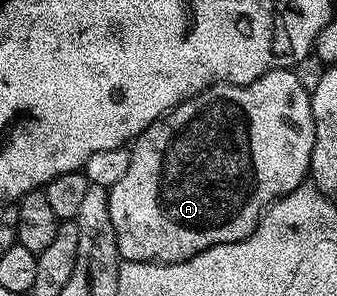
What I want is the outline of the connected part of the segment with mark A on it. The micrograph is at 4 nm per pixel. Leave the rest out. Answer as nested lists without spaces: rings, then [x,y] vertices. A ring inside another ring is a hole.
[[[296,70],[268,71],[263,77],[242,87],[230,83],[219,83],[215,87],[208,87],[203,94],[188,99],[186,103],[180,103],[174,111],[170,111],[161,119],[156,119],[145,132],[137,136],[129,153],[131,165],[127,165],[127,173],[123,173],[123,178],[108,188],[109,212],[111,225],[115,225],[118,256],[126,263],[186,263],[191,257],[215,245],[243,241],[257,228],[266,209],[272,203],[276,203],[278,199],[282,199],[287,193],[291,193],[306,182],[311,165],[311,149],[314,145],[313,100],[310,91],[299,85]]]

